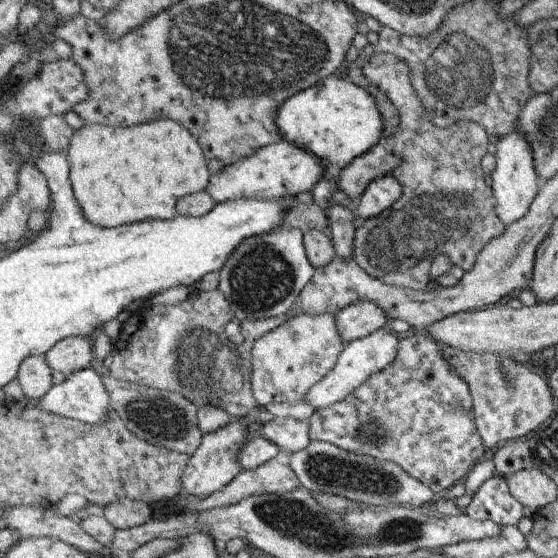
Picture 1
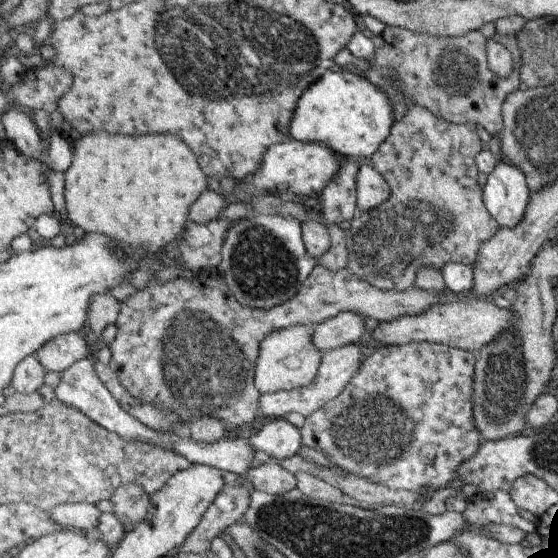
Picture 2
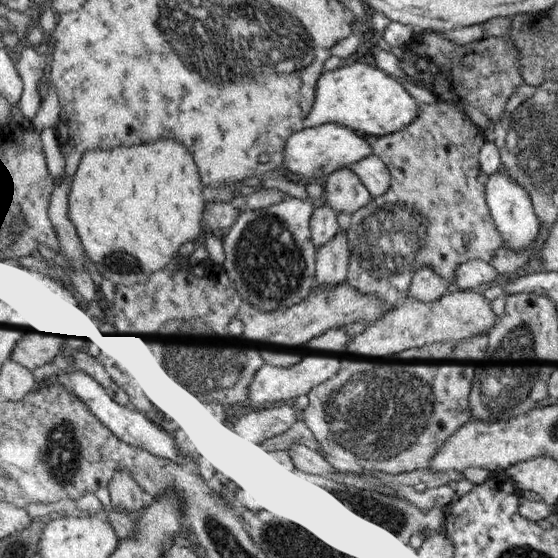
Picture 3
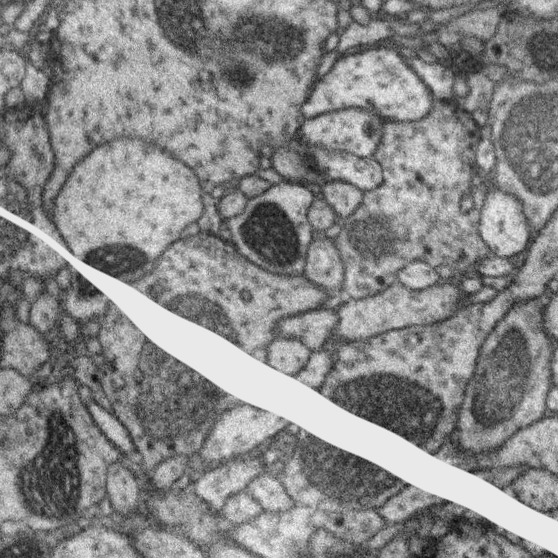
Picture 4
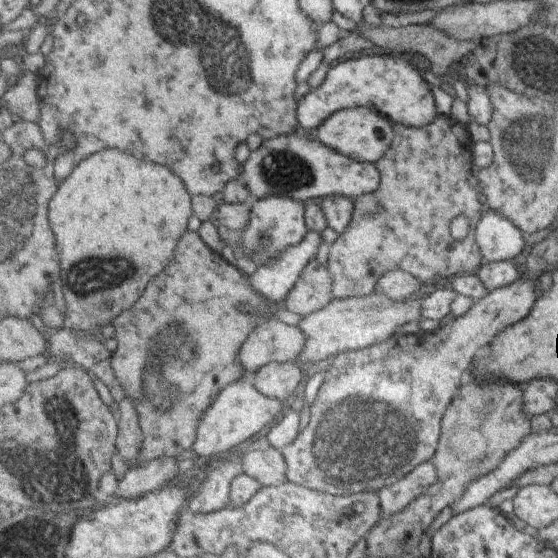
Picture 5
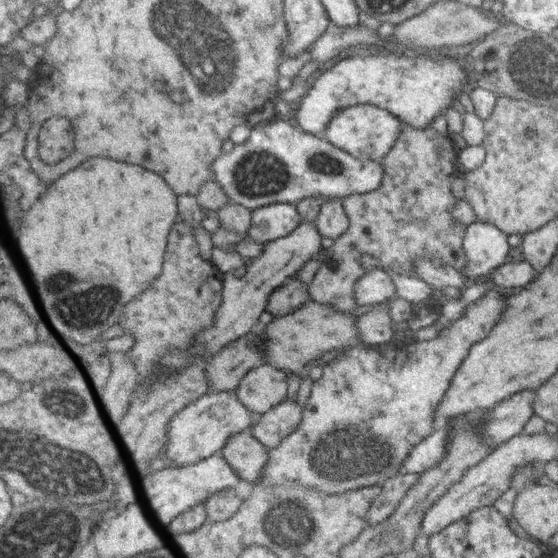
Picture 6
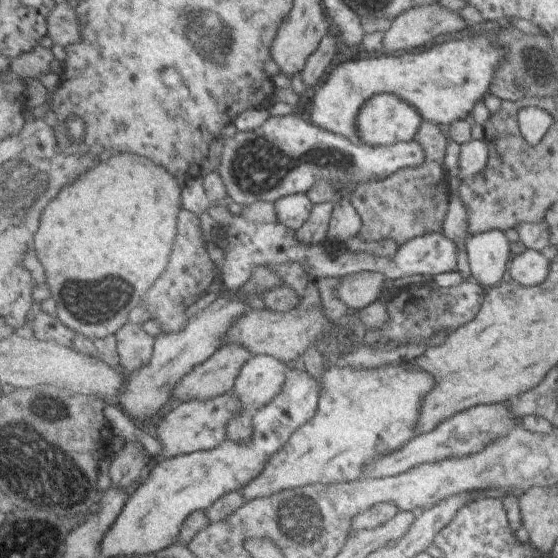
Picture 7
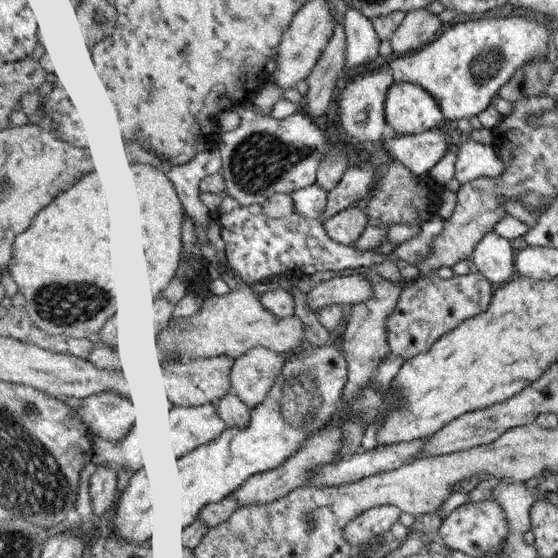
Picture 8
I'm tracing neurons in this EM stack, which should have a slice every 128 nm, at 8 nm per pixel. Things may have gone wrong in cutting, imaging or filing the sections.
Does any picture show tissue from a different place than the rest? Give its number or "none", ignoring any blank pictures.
none

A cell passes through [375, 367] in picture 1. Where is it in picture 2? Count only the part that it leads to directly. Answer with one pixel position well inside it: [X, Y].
[339, 367]

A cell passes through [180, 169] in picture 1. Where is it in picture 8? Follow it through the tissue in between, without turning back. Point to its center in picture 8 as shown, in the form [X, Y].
[90, 252]

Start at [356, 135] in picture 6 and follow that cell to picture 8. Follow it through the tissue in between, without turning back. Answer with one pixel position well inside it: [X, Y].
[409, 109]

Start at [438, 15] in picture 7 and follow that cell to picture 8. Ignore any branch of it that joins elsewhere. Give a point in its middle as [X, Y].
[418, 27]

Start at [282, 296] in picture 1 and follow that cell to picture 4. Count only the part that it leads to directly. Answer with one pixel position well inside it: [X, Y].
[276, 232]

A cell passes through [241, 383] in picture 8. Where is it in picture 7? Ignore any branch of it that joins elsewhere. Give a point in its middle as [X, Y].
[264, 377]

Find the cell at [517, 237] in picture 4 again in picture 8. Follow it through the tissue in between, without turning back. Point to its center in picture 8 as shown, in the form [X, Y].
[493, 257]

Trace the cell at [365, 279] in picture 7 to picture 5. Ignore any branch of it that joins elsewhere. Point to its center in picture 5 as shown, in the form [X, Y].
[400, 285]

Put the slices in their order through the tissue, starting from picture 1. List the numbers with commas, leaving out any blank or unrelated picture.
1, 2, 3, 4, 5, 6, 7, 8

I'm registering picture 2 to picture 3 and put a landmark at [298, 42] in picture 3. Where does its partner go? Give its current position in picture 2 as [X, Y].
[292, 45]

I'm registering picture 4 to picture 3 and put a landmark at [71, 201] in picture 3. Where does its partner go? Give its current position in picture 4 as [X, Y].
[66, 196]

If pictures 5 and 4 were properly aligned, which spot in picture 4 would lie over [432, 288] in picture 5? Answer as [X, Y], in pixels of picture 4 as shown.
[438, 279]

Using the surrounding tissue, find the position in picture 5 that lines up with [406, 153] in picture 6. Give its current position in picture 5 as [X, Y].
[412, 150]

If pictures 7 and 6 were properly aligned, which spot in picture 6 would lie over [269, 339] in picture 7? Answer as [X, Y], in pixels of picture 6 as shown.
[259, 344]

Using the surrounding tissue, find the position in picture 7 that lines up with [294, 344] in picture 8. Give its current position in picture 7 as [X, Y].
[284, 346]

